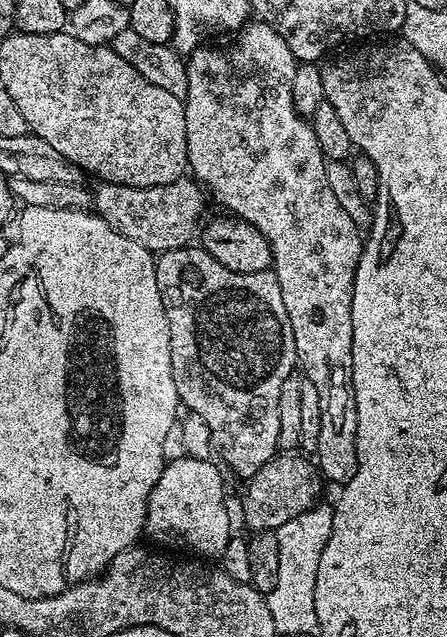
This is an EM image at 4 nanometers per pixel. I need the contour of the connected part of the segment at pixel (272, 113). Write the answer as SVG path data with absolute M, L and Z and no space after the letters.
M252 19L245 24L231 38L232 45L225 49L208 49L201 47L195 49L186 57L186 95L182 98L186 111L186 151L188 152L188 169L191 176L221 205L221 210L227 211L231 216L248 221L266 235L272 248L272 269L276 274L278 283L282 287L282 303L286 303L286 315L290 315L290 327L294 331L294 347L296 359L303 376L314 385L318 391L321 413L319 415L318 447L314 454L315 464L318 466L325 482L333 481L336 487L343 487L350 479L354 479L354 471L358 471L358 451L356 450L356 428L358 427L358 411L356 410L356 392L352 382L352 340L354 327L352 326L352 296L354 295L354 275L358 271L360 256L364 250L362 230L346 215L342 203L338 203L334 191L330 191L330 183L326 183L326 158L322 147L318 147L318 135L314 135L312 123L296 109L292 81L296 78L298 64L295 55L286 47L286 39L278 35L278 31L265 21Z

